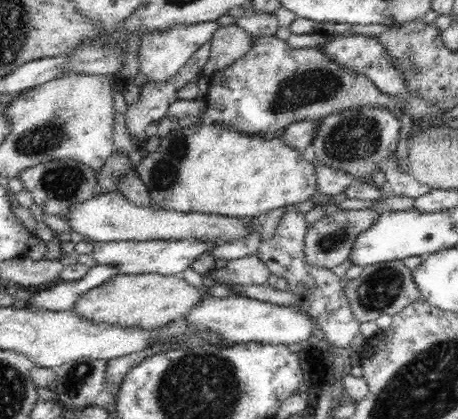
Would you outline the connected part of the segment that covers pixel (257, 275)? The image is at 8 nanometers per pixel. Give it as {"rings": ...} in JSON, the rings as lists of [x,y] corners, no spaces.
{"rings":[[[257,255],[233,259],[220,271],[209,271],[207,276],[217,277],[225,286],[259,286],[268,284],[269,269]]]}

